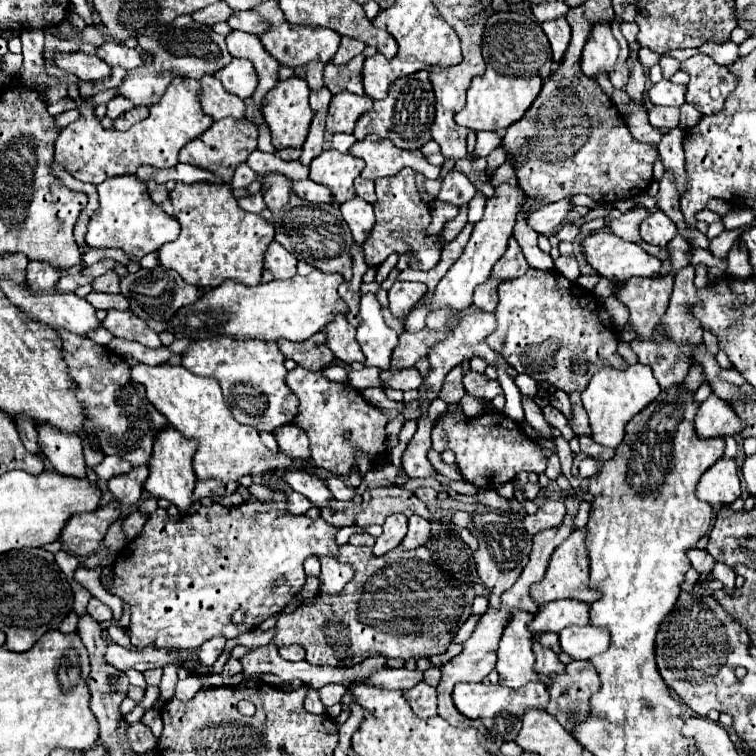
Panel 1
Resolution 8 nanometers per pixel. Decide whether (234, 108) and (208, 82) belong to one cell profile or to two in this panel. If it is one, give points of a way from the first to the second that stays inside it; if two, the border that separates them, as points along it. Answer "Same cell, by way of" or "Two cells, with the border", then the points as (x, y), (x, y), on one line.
Same cell, by way of (223, 96)

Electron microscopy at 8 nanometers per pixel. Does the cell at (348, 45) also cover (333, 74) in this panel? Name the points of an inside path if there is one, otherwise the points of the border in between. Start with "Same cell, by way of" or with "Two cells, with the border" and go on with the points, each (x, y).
Two cells, with the border (331, 62), (335, 63), (336, 65), (345, 65), (346, 63), (349, 63), (352, 59), (354, 59), (356, 55), (366, 54)

